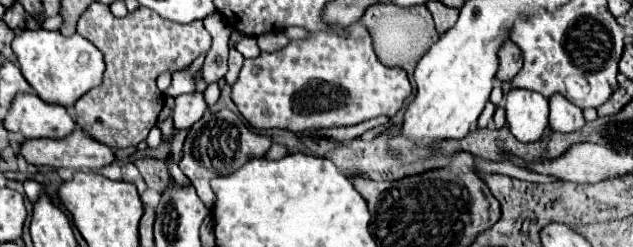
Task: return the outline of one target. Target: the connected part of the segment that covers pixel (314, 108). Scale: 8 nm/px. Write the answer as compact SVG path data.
M362 22L348 28L348 38L326 36L326 32L318 32L318 36L310 34L306 40L292 40L286 48L272 54L262 52L258 58L244 60L240 76L232 86L232 102L238 106L246 122L258 130L282 128L298 134L312 128L354 126L380 114L392 118L402 108L404 100L412 94L408 76L402 72L402 68L386 68L378 62L376 54L372 52L372 40Z

